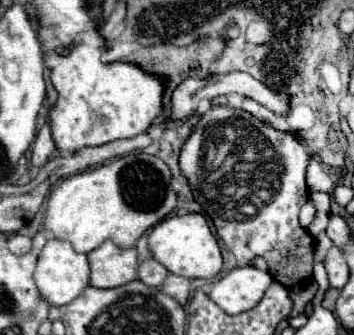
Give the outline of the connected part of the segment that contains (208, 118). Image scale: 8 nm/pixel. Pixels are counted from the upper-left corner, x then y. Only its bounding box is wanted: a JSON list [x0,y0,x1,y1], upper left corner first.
[179,105,315,289]

